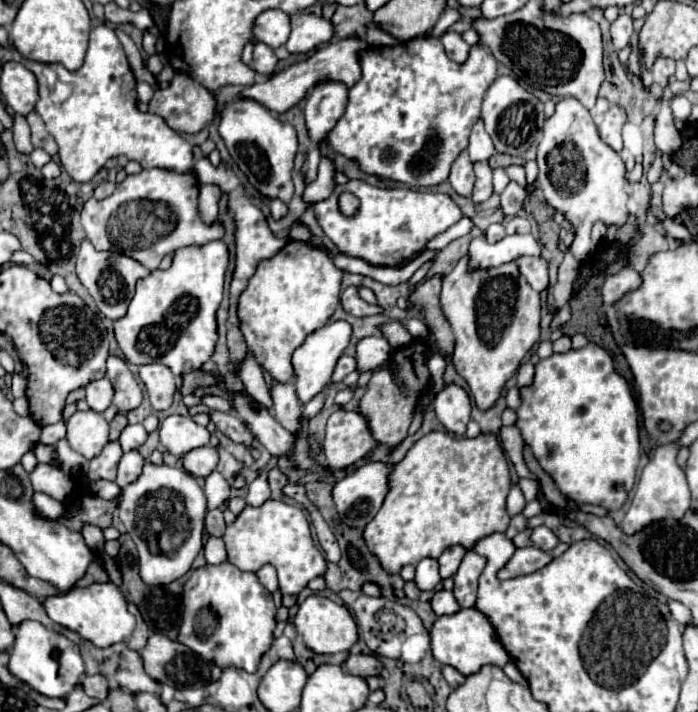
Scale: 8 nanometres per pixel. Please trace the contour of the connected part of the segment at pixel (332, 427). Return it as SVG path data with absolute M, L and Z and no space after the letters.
M336 410L328 418L322 452L330 470L344 470L352 466L374 446L376 442L372 440L362 414Z

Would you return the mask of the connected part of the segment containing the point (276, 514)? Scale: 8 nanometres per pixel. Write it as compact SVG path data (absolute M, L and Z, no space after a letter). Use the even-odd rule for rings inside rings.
M266 500L258 508L244 506L234 522L226 526L222 540L226 544L228 562L240 570L256 572L264 564L272 564L278 570L280 592L284 596L298 596L312 578L324 576L326 572L326 560L312 542L310 526L302 508L286 504L282 500Z

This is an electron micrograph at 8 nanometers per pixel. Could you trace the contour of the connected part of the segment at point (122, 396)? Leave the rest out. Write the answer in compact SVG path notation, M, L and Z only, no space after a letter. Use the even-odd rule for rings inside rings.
M110 356L108 358L108 372L106 378L112 382L114 386L114 406L118 408L118 412L126 414L134 408L140 406L142 402L142 390L138 386L138 382L134 380L132 372L128 370L126 360L118 358L118 356Z

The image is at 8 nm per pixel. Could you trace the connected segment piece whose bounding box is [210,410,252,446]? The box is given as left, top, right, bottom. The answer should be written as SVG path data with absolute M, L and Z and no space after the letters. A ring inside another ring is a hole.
M210 410L210 420L212 420L214 426L216 426L224 436L228 436L230 440L242 442L242 444L246 444L246 446L252 444L252 434L250 434L250 430L248 430L246 424L242 424L236 416Z

